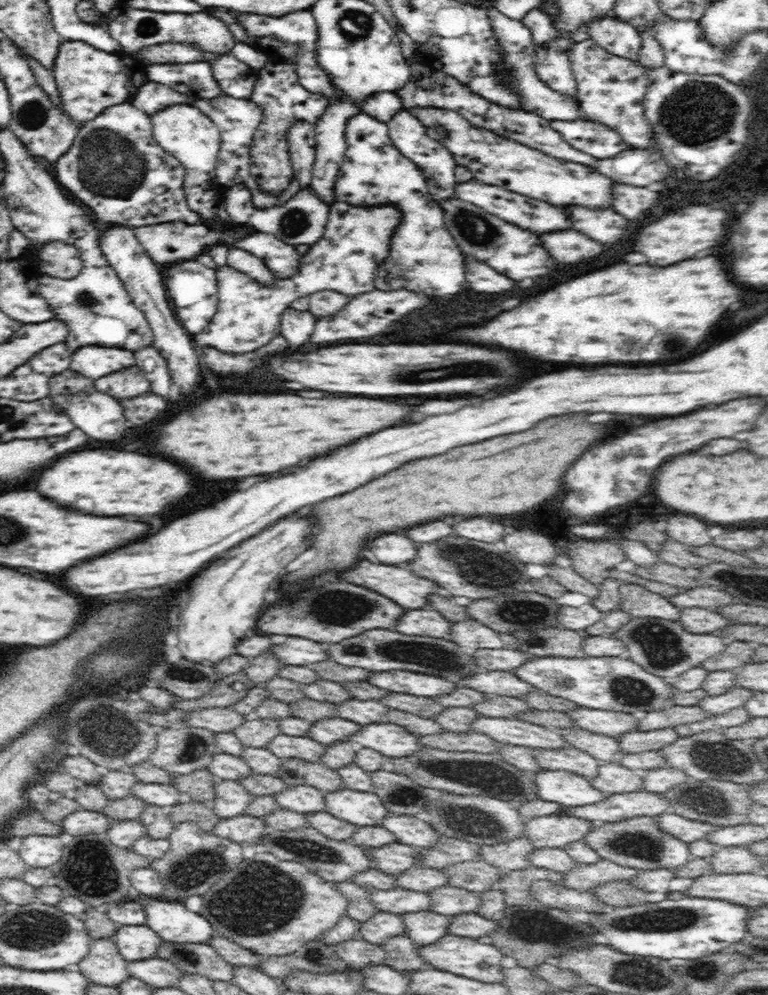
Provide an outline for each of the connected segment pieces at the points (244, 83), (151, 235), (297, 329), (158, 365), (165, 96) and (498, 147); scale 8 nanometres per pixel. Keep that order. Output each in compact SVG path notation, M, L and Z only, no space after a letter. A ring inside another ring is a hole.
M220 56L218 60L210 62L216 82L220 88L232 96L232 98L246 98L250 96L256 78L258 78L258 69L246 66L244 62L232 58L232 56Z
M168 222L168 224L156 224L156 226L142 226L134 228L135 234L138 236L138 242L143 246L145 252L155 263L174 264L174 262L182 262L182 260L194 260L196 256L204 254L208 248L212 248L214 244L224 244L228 248L236 248L236 242L248 234L254 234L252 228L236 228L236 230L224 230L224 232L214 232L202 224L182 224L182 222Z
M288 308L280 316L280 332L292 346L302 346L310 342L314 324L316 317L309 310L301 312Z
M151 345L134 352L136 365L148 379L151 391L158 396L170 394L171 376L165 358Z
M148 82L140 88L140 92L134 96L132 100L134 106L140 106L140 110L144 110L146 114L156 114L168 106L176 106L176 104L192 104L192 100L188 100L184 94L156 84L156 82Z
M412 108L408 109L408 112L418 116L428 136L438 140L442 146L446 146L456 158L456 164L472 170L474 178L480 182L496 184L496 186L502 186L506 190L512 190L530 198L546 200L550 204L574 204L574 206L584 206L590 210L604 210L612 206L614 180L606 178L604 174L588 166L580 166L576 162L562 162L538 150L532 150L528 146L522 146L518 142L496 136L490 130L474 126L452 110Z

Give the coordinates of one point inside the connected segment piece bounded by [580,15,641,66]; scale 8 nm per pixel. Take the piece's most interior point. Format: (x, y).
(618, 37)

